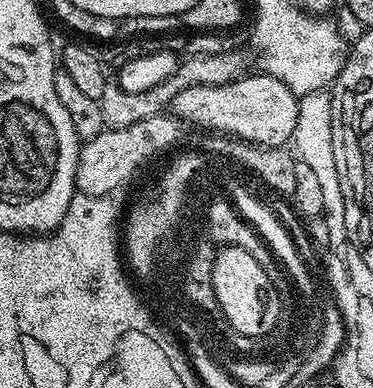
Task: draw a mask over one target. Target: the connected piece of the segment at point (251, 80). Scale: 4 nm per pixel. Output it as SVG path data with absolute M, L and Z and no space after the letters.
M248 73L226 85L198 85L184 89L172 98L170 111L193 128L222 131L223 136L235 137L261 148L283 148L294 133L299 104L299 98L277 77Z

